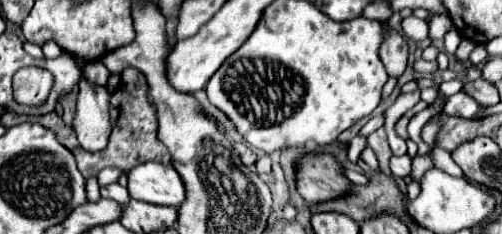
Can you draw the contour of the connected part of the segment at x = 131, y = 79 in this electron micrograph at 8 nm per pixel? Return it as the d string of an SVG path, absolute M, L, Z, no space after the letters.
M128 67L122 71L122 81L120 81L120 87L112 93L110 97L110 119L114 123L114 131L112 131L112 137L110 137L110 143L104 151L100 153L88 153L80 147L76 135L74 135L74 129L70 125L66 125L62 121L62 117L52 111L52 113L46 113L46 115L40 115L36 117L38 123L42 123L44 127L56 131L60 143L66 143L66 147L74 153L76 157L76 163L78 163L78 169L84 177L90 177L90 175L98 175L104 167L116 167L120 169L122 173L128 173L132 167L140 165L140 163L146 163L146 161L156 161L156 163L170 163L170 155L168 155L168 149L164 147L164 143L156 137L156 127L158 127L158 121L156 121L156 111L152 107L152 103L148 101L148 85L146 85L146 77L142 71L134 69L134 67Z

